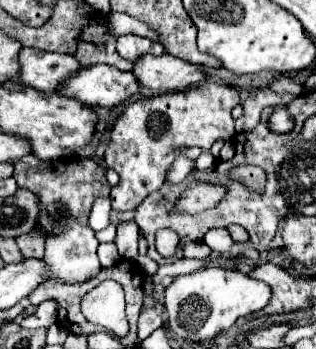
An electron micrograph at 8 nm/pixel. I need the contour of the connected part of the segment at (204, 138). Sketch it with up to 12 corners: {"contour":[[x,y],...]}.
{"contour":[[235,88],[129,102],[105,164],[113,210],[159,190],[185,148],[235,134]]}

